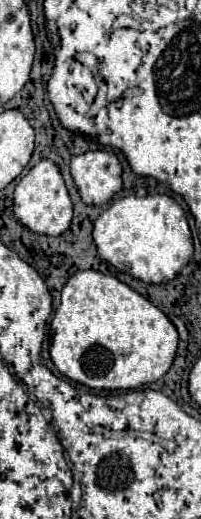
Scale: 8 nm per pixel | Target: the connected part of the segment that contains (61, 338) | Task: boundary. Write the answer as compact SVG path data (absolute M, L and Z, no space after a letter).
M80 270L64 284L62 302L54 312L50 328L50 356L58 372L94 390L134 390L158 382L170 370L178 348L178 332L160 308L118 278L96 270Z

